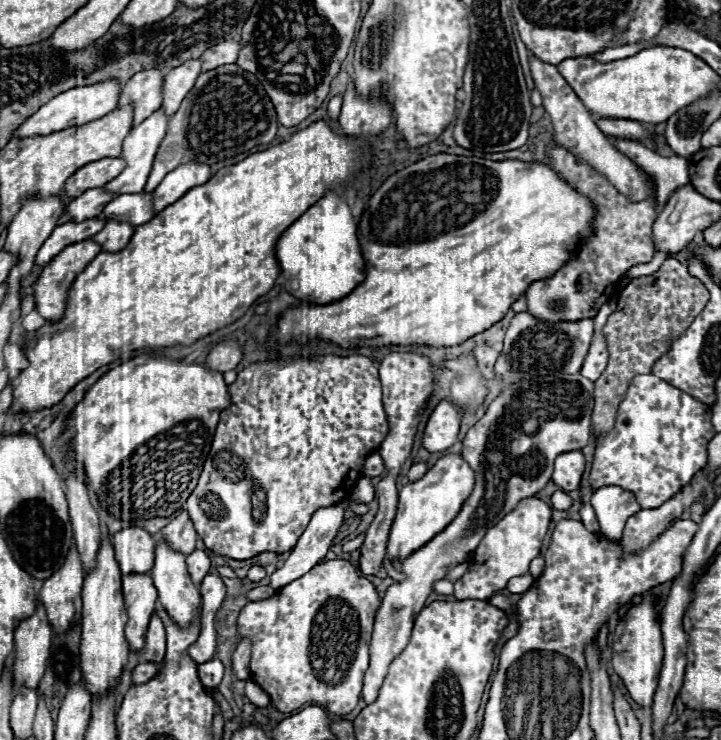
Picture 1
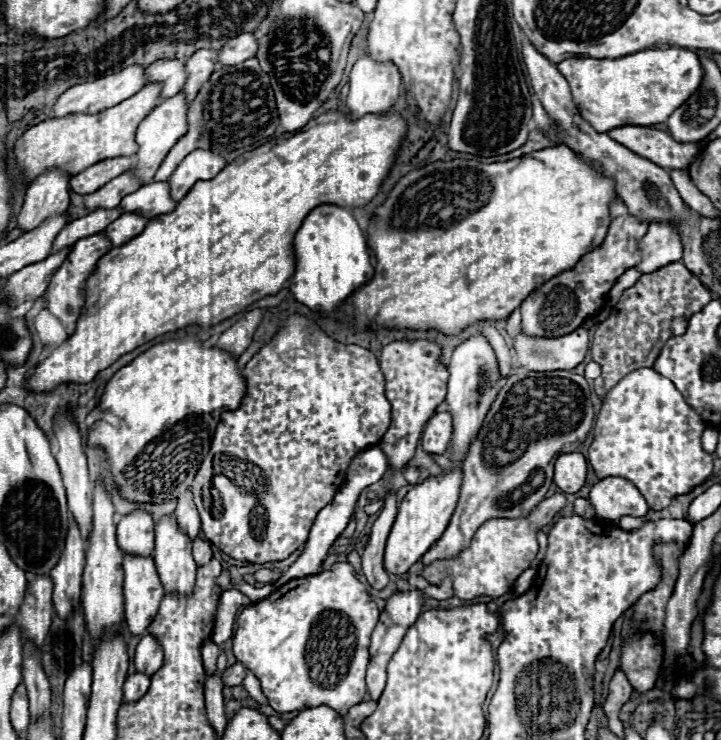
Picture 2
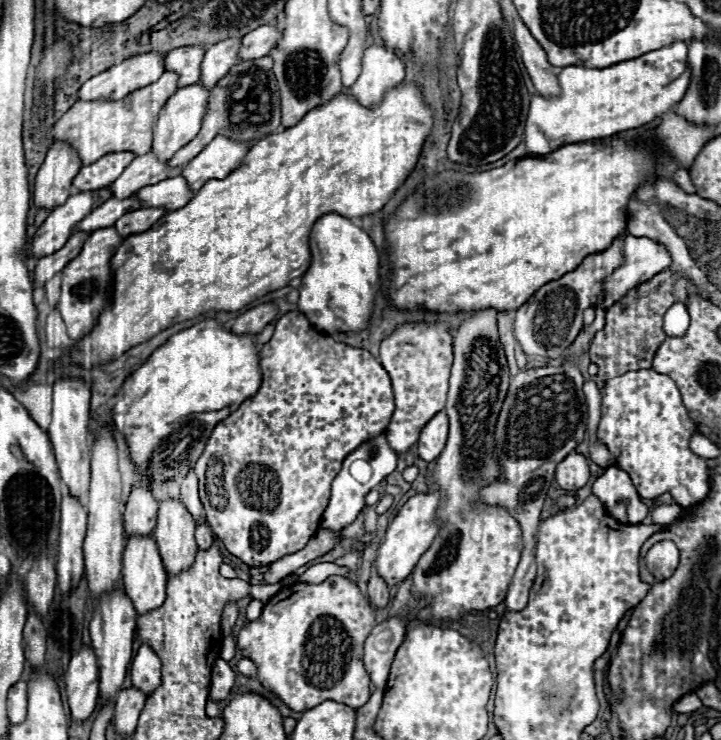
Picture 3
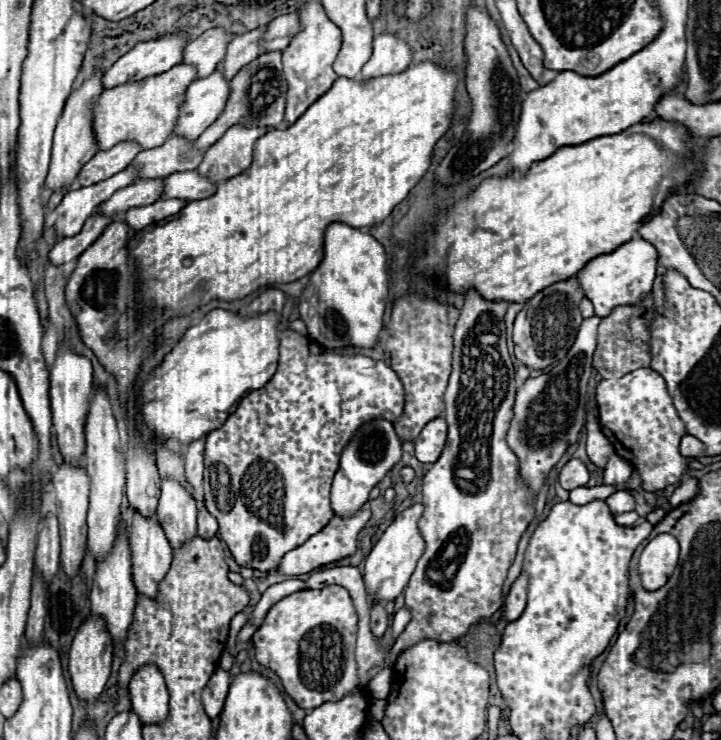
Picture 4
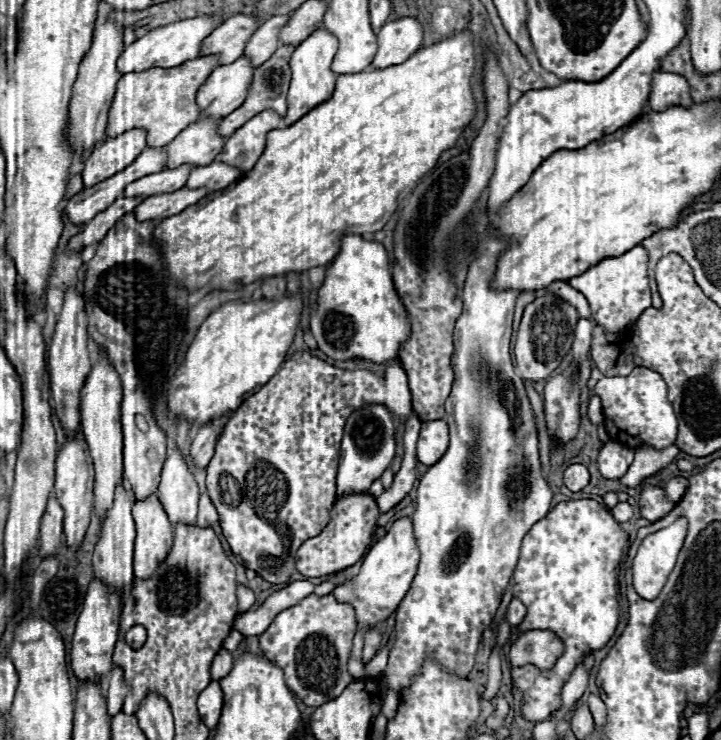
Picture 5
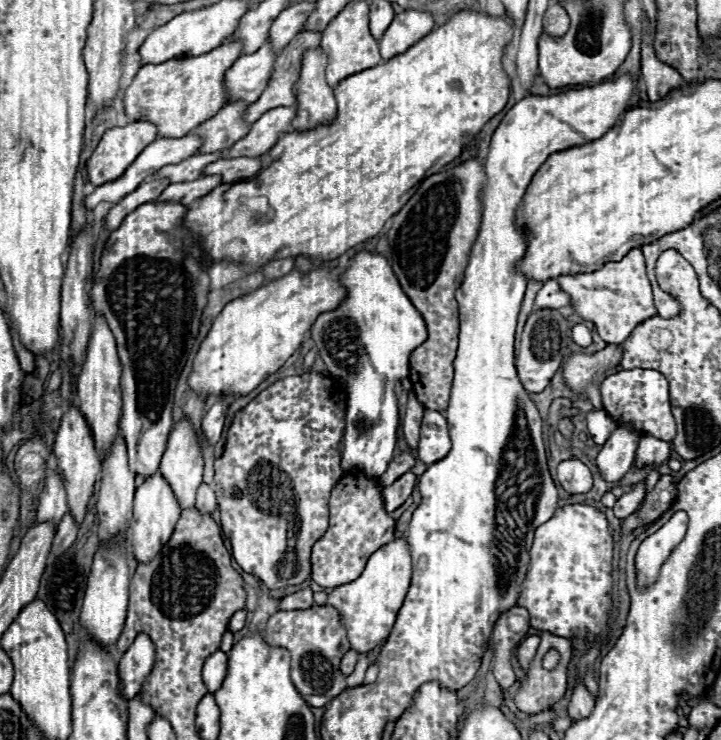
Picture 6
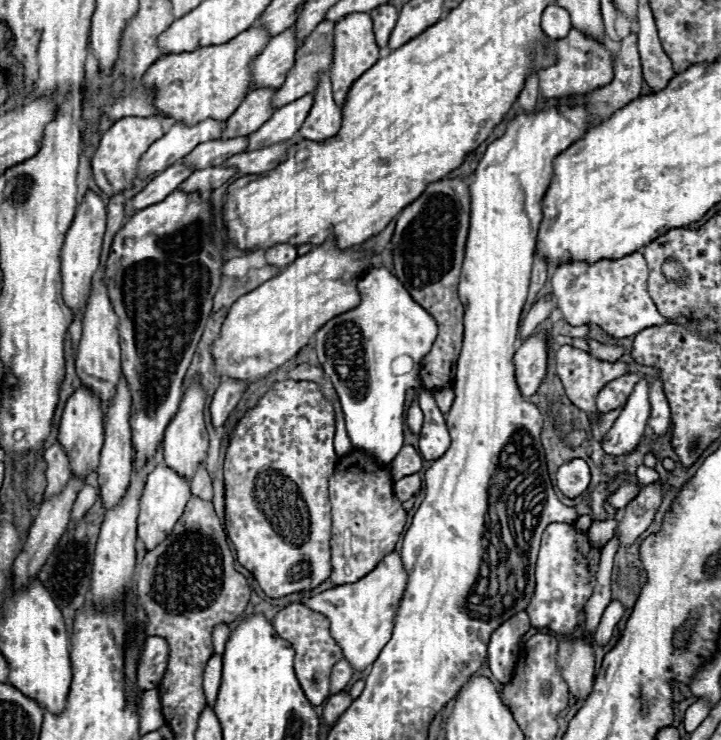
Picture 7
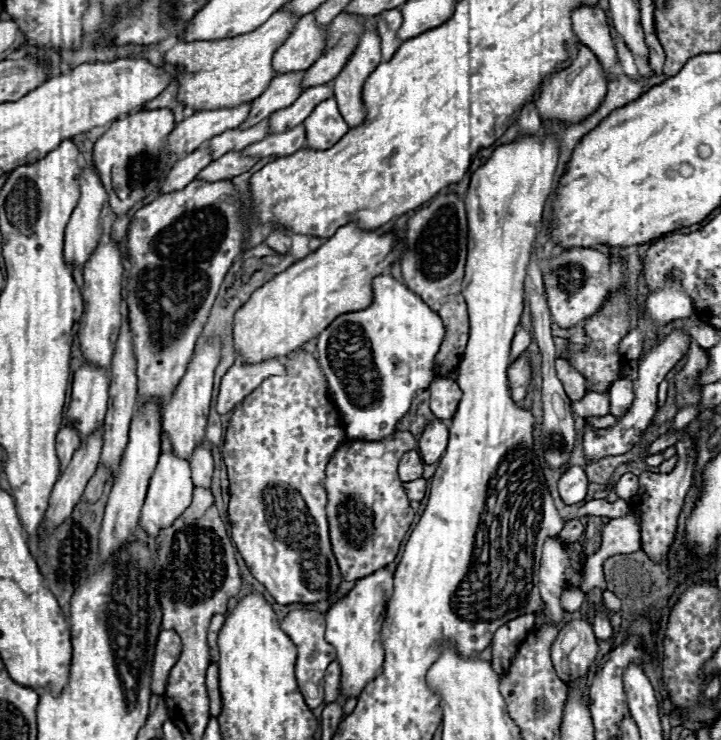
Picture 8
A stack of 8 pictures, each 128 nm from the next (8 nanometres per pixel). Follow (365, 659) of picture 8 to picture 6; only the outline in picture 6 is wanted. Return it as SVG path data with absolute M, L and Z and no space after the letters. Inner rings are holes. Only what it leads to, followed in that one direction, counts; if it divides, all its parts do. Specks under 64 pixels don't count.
M394 538L392 542L380 546L366 562L362 574L342 586L336 586L330 592L330 606L334 606L342 618L348 632L348 640L358 654L370 652L380 640L384 640L392 626L394 618L406 598L406 590L410 586L412 576L412 556L406 538ZM302 588L294 594L288 594L280 600L278 610L302 610L306 606L314 606L314 598L312 598L312 590L310 588Z

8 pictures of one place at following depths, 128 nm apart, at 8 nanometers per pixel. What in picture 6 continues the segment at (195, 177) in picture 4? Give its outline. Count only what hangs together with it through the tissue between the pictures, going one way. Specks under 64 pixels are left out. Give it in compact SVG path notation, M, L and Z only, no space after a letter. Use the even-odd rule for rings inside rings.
M220 158L208 164L202 174L218 174L222 182L240 182L254 176L260 170L260 158Z

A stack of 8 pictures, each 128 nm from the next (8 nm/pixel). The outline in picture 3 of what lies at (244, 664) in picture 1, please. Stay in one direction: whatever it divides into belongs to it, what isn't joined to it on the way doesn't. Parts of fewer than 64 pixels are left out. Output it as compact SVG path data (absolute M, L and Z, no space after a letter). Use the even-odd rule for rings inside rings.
M216 660L214 668L212 668L210 698L212 698L212 700L216 700L216 702L224 700L224 698L230 694L232 686L234 686L234 678L236 678L234 670L232 670L224 660Z

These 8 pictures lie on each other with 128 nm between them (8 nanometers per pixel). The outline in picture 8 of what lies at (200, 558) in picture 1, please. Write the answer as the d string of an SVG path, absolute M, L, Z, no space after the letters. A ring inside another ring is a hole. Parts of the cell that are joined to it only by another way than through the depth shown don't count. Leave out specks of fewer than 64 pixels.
M198 446L190 458L194 486L208 488L212 482L212 454L206 446Z

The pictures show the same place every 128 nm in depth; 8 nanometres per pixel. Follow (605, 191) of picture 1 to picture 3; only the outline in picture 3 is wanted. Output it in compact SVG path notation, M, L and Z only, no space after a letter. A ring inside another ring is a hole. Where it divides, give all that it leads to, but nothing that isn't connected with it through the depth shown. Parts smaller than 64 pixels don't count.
M628 232L616 236L610 248L586 256L574 272L568 272L562 278L544 284L524 306L518 308L514 322L514 336L526 354L546 356L546 358L560 358L564 354L564 350L574 342L574 338L582 330L584 310L598 302L602 284L612 276L616 268L624 264L622 248L626 236Z

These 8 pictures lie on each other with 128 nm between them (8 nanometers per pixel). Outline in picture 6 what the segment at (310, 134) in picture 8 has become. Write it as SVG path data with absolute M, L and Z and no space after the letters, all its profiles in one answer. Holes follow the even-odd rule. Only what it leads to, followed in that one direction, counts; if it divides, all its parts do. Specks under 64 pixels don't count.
M308 48L302 56L300 78L294 84L296 94L296 116L292 120L294 130L310 130L320 122L336 116L336 96L328 86L324 70L328 54L324 48Z

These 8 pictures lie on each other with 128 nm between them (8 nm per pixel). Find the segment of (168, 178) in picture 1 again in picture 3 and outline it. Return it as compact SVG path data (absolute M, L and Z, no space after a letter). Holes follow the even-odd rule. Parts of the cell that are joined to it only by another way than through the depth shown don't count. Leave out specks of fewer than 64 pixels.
M218 136L182 168L180 176L186 178L190 190L198 190L206 178L226 178L226 174L242 162L242 154L246 154L246 150L246 142L234 142L226 136Z

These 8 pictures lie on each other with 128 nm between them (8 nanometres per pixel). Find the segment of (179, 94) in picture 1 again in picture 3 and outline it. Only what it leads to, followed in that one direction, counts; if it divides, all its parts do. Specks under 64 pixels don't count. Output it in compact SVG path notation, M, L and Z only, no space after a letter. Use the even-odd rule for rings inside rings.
M238 38L222 40L210 46L200 64L200 84L204 88L214 88L214 82L230 70L230 66L238 64Z

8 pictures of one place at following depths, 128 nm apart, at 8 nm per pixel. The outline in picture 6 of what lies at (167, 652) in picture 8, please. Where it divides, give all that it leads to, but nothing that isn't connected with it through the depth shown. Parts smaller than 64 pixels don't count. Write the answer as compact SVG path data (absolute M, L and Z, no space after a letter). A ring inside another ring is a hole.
M138 634L134 644L126 650L122 660L118 662L122 698L132 700L140 692L144 678L152 670L152 664L154 664L154 644L146 634Z

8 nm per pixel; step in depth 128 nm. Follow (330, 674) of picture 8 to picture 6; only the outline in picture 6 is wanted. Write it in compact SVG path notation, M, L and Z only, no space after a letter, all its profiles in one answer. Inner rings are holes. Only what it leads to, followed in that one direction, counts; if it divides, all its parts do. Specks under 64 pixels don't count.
M348 650L344 654L344 658L342 658L342 666L340 666L342 674L350 674L354 670L354 666L356 666L356 660L358 660L358 652L356 650Z

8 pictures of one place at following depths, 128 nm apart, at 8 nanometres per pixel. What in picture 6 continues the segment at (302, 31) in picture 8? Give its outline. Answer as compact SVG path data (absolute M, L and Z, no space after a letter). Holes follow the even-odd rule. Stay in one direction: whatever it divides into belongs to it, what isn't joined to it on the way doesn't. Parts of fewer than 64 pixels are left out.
M264 44L258 52L240 56L224 74L224 88L228 102L254 102L258 94L266 88L270 80L270 66L274 66L274 58L278 54L272 52L270 44Z

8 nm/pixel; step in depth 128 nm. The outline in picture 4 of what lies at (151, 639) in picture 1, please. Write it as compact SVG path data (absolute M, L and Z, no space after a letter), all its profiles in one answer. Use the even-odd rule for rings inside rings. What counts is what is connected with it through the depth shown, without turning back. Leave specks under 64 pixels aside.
M154 664L140 666L130 680L132 710L146 724L158 724L168 714L168 690L162 672Z

